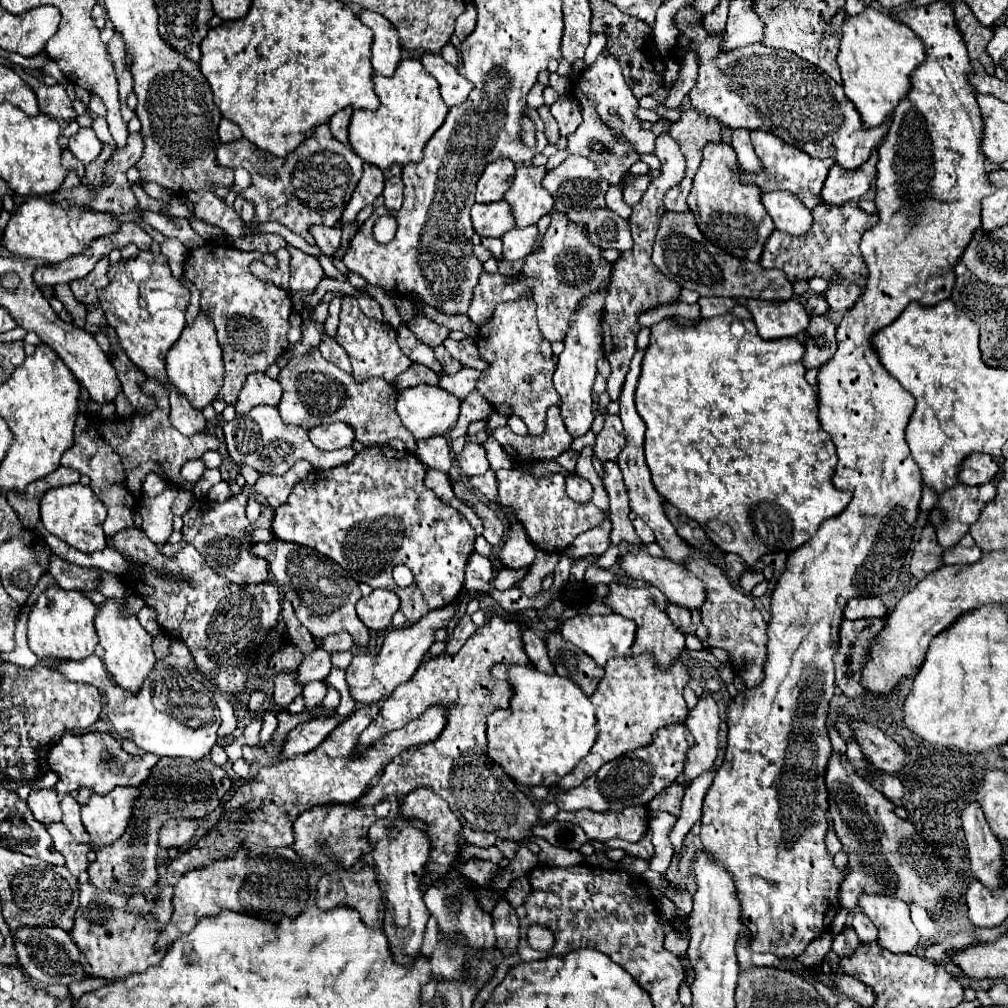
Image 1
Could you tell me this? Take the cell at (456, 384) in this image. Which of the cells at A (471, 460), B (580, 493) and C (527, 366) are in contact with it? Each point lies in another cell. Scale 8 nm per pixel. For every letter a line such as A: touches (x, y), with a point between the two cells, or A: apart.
A: apart
B: apart
C: touches (476, 380)

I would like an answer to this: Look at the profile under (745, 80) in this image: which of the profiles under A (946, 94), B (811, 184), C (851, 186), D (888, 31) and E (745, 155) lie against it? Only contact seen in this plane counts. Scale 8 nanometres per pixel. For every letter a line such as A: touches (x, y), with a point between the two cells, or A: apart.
A: touches (886, 133)
B: touches (793, 145)
C: touches (857, 167)
D: touches (858, 112)
E: touches (742, 127)

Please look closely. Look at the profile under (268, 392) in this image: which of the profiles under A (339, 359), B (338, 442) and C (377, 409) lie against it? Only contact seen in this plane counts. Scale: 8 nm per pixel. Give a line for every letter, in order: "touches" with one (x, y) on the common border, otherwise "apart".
A: apart
B: apart
C: touches (281, 391)

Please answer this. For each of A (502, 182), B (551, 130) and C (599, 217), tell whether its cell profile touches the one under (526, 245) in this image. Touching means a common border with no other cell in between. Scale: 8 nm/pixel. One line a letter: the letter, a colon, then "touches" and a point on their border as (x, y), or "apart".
A: apart
B: apart
C: apart

